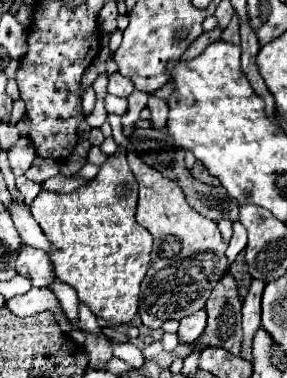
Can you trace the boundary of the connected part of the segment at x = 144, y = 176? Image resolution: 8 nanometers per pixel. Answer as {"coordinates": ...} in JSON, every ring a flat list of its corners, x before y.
{"coordinates":[[127,153,129,167,139,183,137,221,153,235,153,251,147,275,139,293,139,315,143,325,159,329,167,319,183,319,205,307,215,283,227,271,227,243,215,221,201,217,185,199,181,187,143,163,135,153]]}

